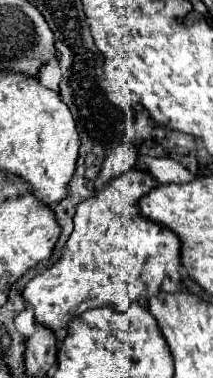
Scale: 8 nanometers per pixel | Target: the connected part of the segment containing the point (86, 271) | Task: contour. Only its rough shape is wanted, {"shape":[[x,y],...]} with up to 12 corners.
{"shape":[[130,167],[78,203],[22,291],[36,323],[178,289],[180,239],[146,219]]}

